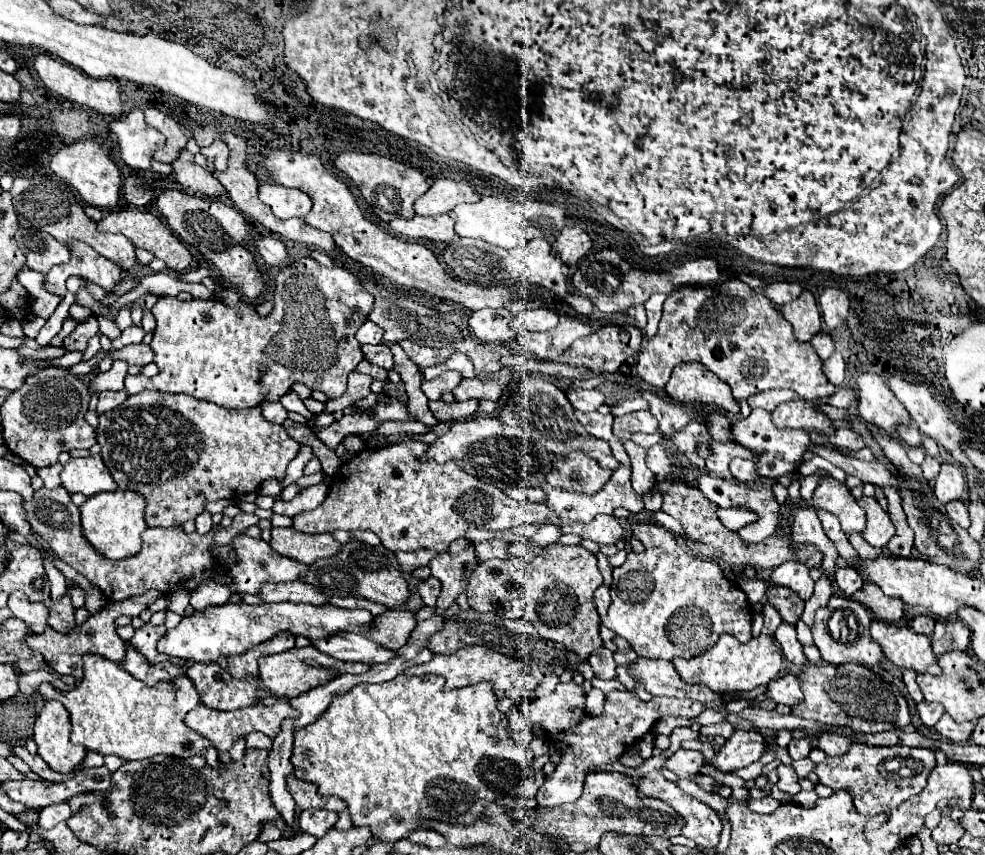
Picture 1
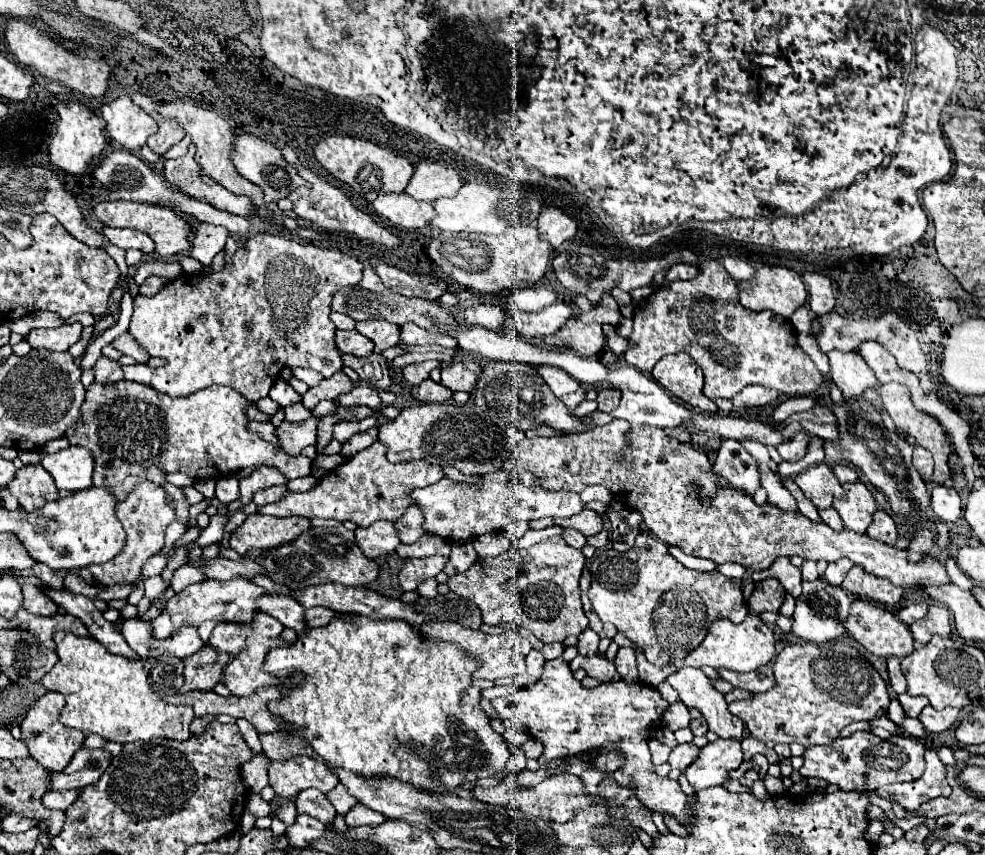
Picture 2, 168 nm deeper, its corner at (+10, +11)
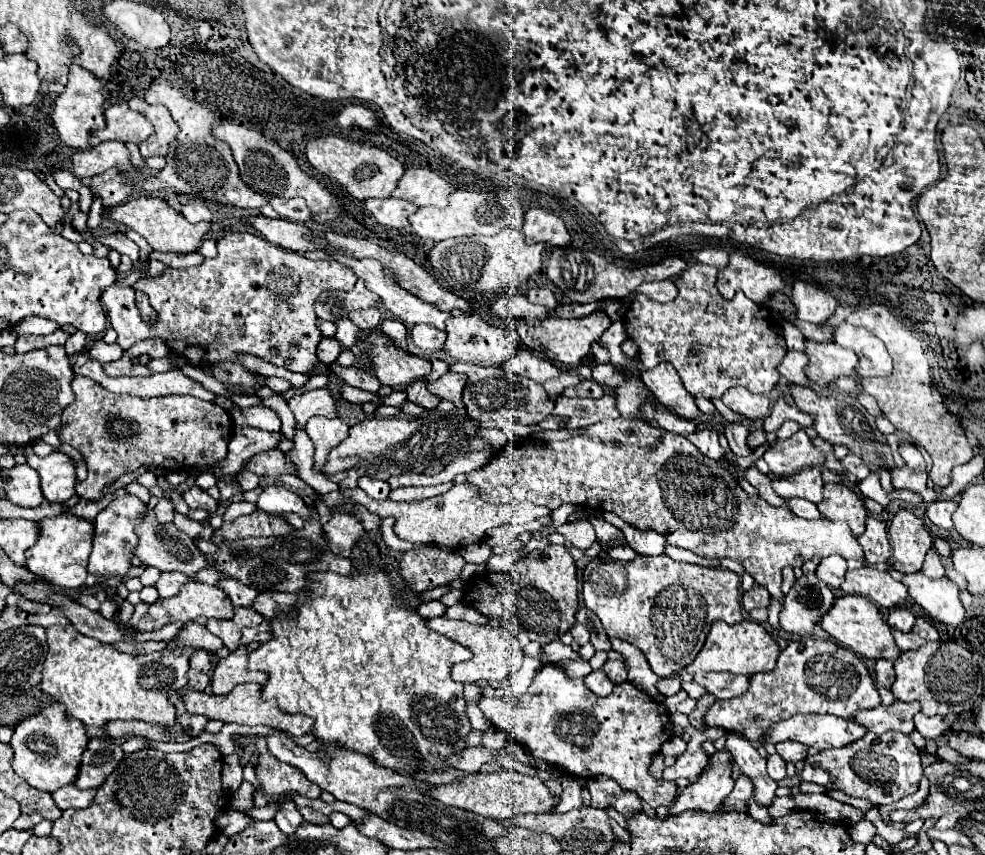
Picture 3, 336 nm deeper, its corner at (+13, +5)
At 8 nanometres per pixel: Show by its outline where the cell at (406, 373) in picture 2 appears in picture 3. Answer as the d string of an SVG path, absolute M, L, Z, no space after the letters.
M361 331L367 341L365 353L373 357L375 375L383 385L407 387L417 379L425 379L431 373L431 363L417 355L399 349L391 339L379 331Z

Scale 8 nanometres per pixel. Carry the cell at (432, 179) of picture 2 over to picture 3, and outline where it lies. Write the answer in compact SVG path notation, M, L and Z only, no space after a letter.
M407 169L399 179L399 185L393 197L401 197L405 201L415 203L417 207L445 207L453 187L437 173L429 169Z

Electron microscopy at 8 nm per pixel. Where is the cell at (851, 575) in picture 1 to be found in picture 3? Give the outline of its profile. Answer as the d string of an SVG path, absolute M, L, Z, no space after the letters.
M835 555L835 557L827 557L827 561L821 561L815 575L827 583L833 589L839 589L841 583L845 581L845 571L847 571L847 563L843 557Z

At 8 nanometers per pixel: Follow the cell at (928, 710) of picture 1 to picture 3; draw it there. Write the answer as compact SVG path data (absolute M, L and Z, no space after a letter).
M895 701L891 707L879 705L877 709L857 713L851 719L859 721L861 725L867 725L867 729L873 731L873 733L877 733L877 735L887 733L887 731L911 733L913 731L913 717L919 711L921 711L919 701L913 701L913 703Z

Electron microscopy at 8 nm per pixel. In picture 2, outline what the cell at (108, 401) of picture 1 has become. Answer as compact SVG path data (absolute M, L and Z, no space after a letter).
M102 355L94 365L94 373L96 373L96 379L102 383L116 383L122 379L122 365Z

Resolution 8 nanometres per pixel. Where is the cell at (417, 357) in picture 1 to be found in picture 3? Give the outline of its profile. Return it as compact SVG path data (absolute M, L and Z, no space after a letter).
M415 325L411 327L411 341L413 345L421 351L421 353L439 353L443 351L445 347L445 341L447 341L447 335L431 325Z

